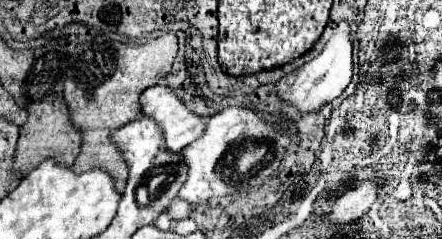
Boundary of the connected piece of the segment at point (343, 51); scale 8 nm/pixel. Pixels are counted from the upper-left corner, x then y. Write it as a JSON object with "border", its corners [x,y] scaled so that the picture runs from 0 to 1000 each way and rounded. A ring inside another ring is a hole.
{"border":[[[785,79],[767,88],[758,105],[758,138],[749,146],[749,163],[740,172],[740,188],[731,197],[731,213],[695,255],[686,280],[667,289],[663,305],[654,305],[649,322],[631,331],[627,372],[631,397],[649,423],[658,423],[663,439],[676,448],[681,473],[699,473],[699,464],[717,464],[722,448],[731,448],[735,431],[753,423],[758,406],[767,406],[781,364],[794,339],[794,297],[799,297],[799,255],[794,255],[794,213],[799,213],[799,172],[794,172],[794,96]]]}

